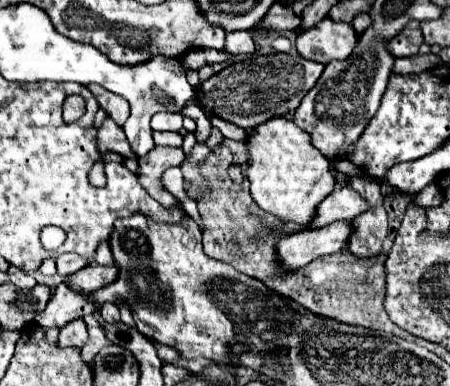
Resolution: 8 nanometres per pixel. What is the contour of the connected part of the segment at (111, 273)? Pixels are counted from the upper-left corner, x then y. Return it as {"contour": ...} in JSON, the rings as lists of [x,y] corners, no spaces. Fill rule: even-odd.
{"contour":[[[90,263],[82,271],[76,271],[74,275],[64,277],[64,283],[74,291],[90,293],[90,291],[96,291],[96,289],[102,289],[102,287],[114,283],[116,277],[118,277],[118,265],[116,263],[110,263],[110,265]]]}

